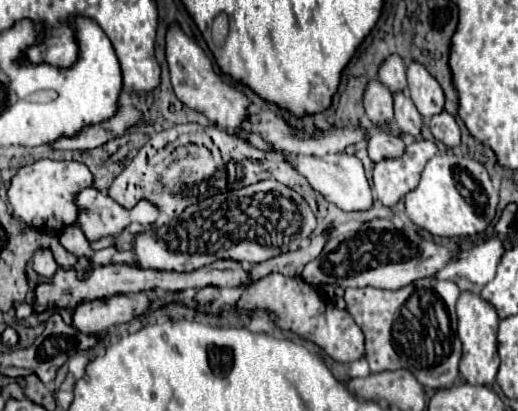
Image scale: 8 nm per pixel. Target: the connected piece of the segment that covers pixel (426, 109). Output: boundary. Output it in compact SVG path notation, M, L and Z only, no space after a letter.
M411 60L407 64L407 88L409 88L411 100L415 102L423 118L431 118L443 112L443 106L445 106L443 88L421 62Z

